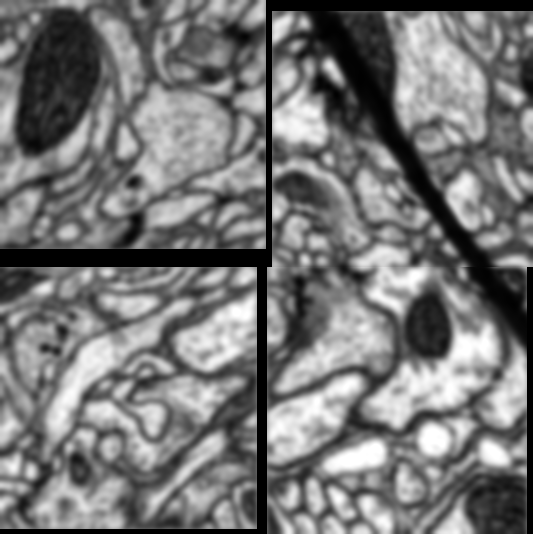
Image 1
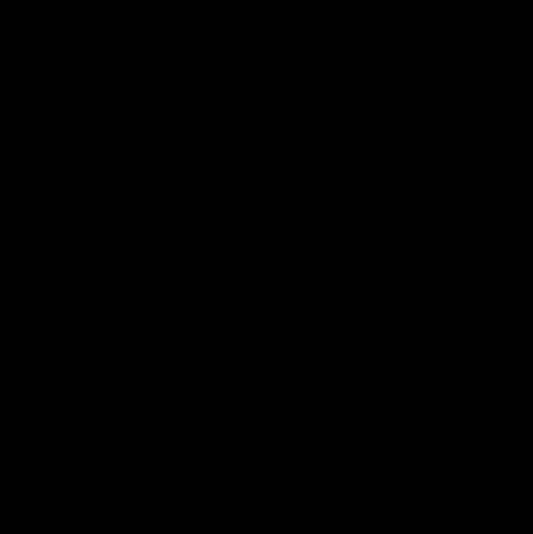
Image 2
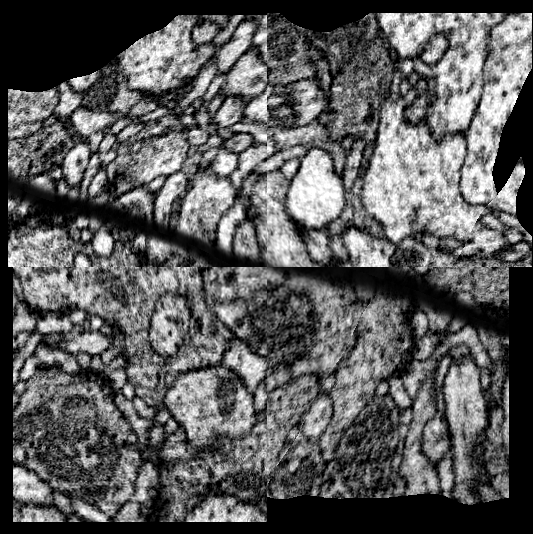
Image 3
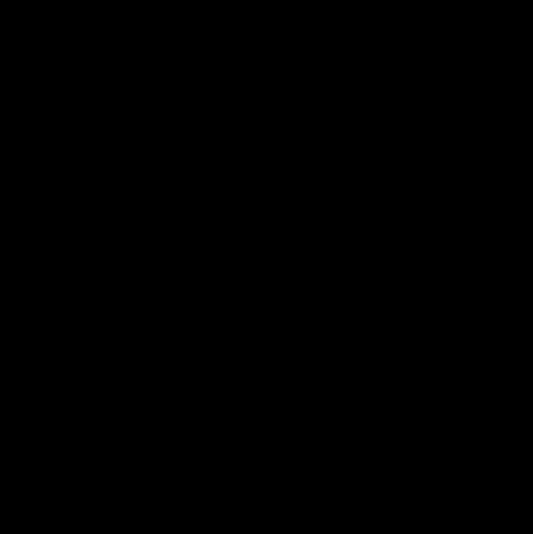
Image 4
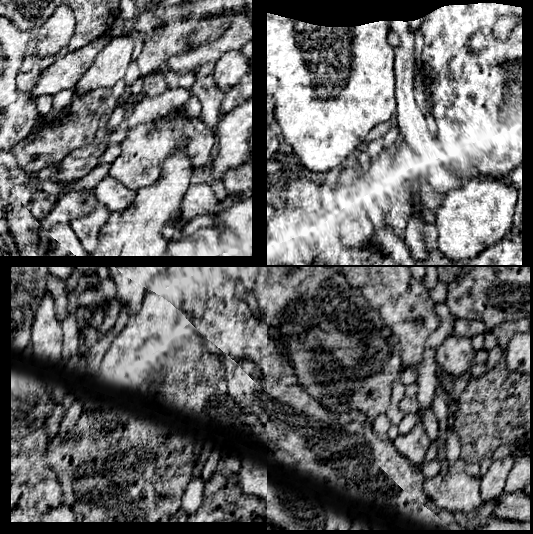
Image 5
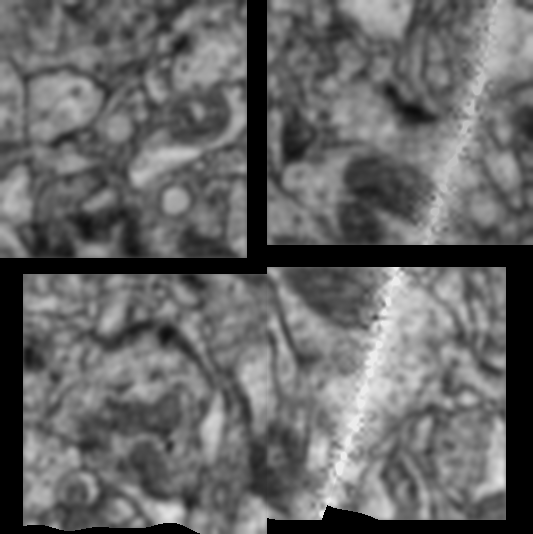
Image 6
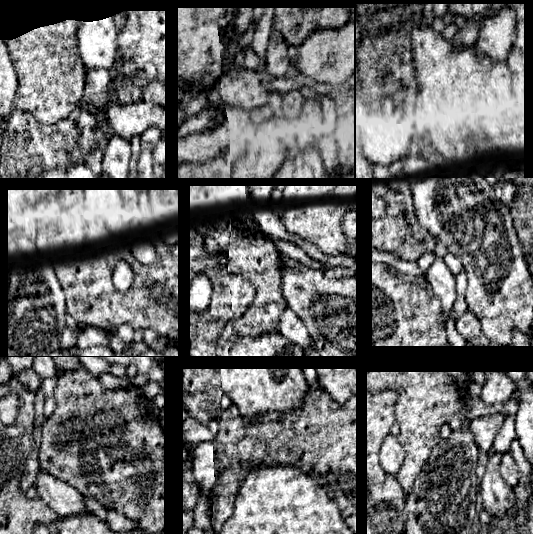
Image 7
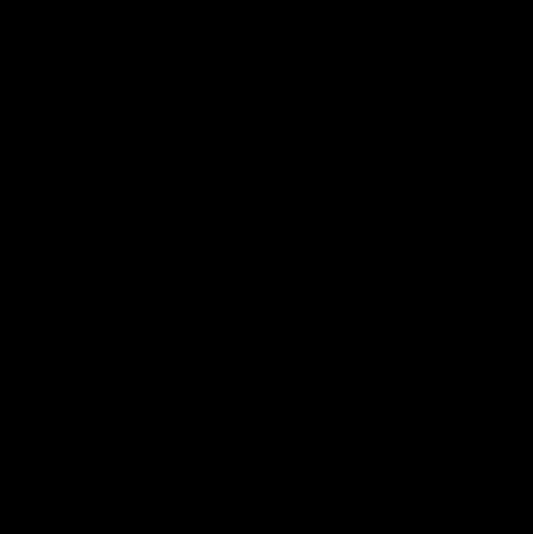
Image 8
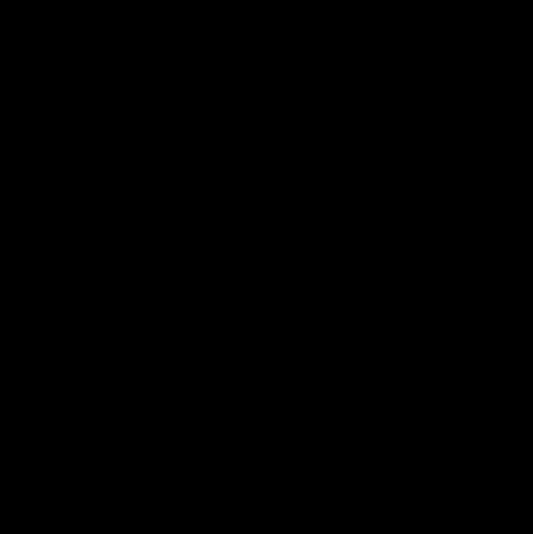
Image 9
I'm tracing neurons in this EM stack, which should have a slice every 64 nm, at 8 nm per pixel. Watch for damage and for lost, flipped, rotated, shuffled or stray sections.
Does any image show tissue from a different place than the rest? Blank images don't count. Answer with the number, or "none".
1

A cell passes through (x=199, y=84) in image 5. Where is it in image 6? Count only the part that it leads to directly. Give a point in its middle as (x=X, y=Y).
(x=283, y=0)

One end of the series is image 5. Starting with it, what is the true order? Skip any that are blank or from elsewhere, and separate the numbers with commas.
5, 6, 3, 7

